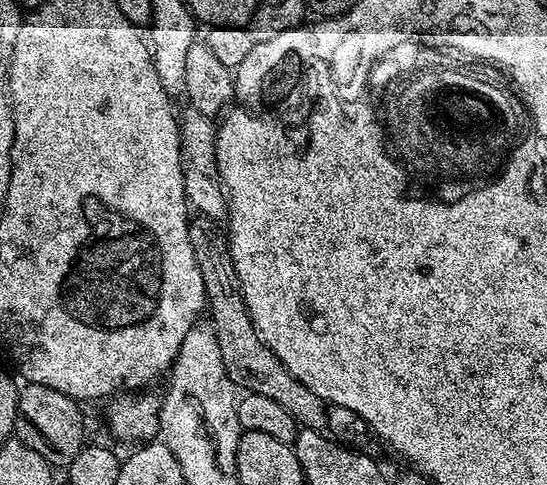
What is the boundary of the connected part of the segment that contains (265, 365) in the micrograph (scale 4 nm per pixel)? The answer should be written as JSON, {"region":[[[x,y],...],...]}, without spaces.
{"region":[[[196,215],[188,232],[190,233],[190,245],[194,249],[194,257],[198,261],[198,269],[202,273],[202,285],[206,292],[206,311],[209,316],[212,314],[210,322],[216,331],[218,349],[222,349],[222,365],[226,365],[226,373],[230,381],[236,384],[241,392],[270,397],[270,401],[278,401],[278,405],[282,405],[282,409],[286,409],[301,428],[319,431],[321,435],[326,435],[335,443],[342,443],[354,451],[367,452],[368,446],[374,443],[374,436],[365,419],[358,413],[354,413],[354,409],[346,409],[346,405],[327,403],[318,393],[314,393],[314,389],[308,389],[298,377],[294,377],[286,369],[286,365],[282,365],[279,357],[264,344],[262,337],[256,332],[256,326],[252,324],[244,294],[240,292],[236,282],[236,270],[232,264],[232,254],[228,248],[227,238],[221,232],[219,235],[216,231],[207,231],[204,226],[209,226],[209,223],[210,220],[206,216]]]}

